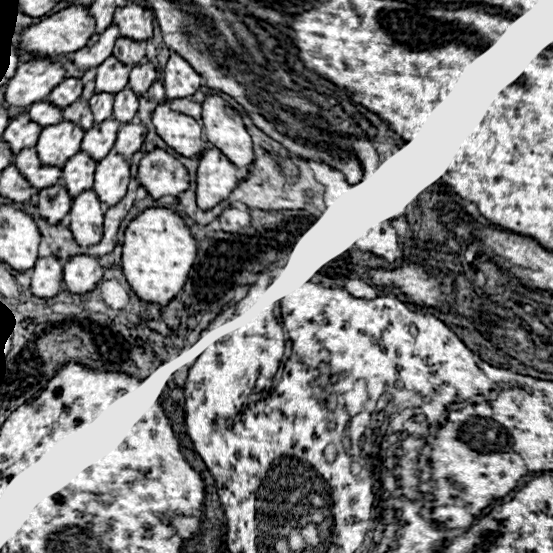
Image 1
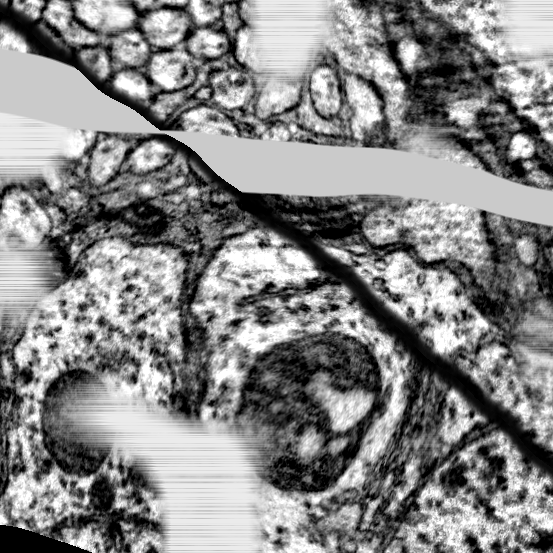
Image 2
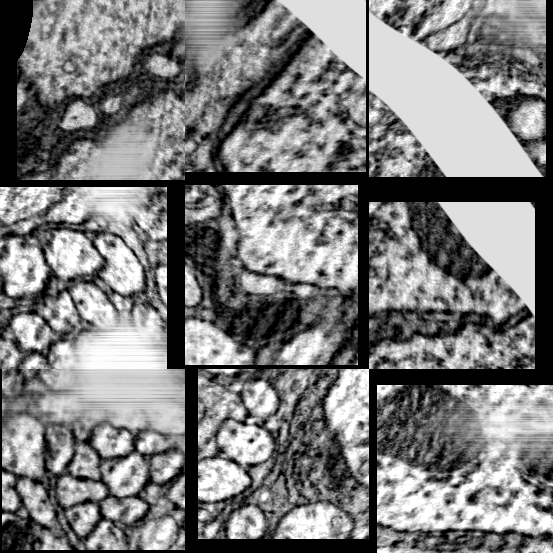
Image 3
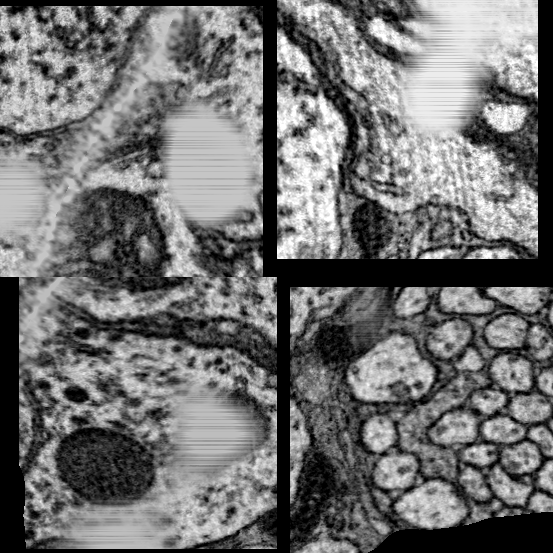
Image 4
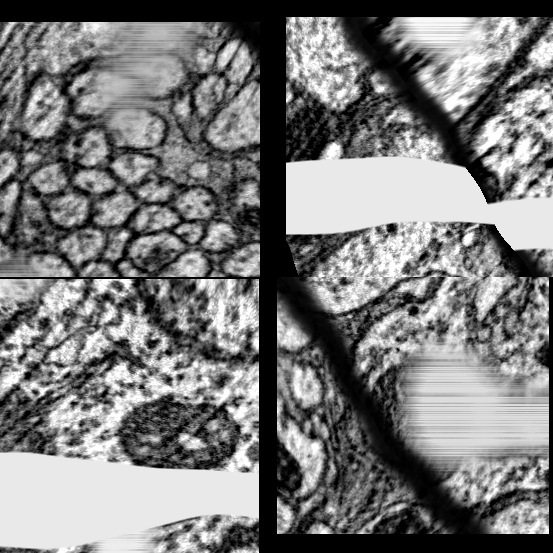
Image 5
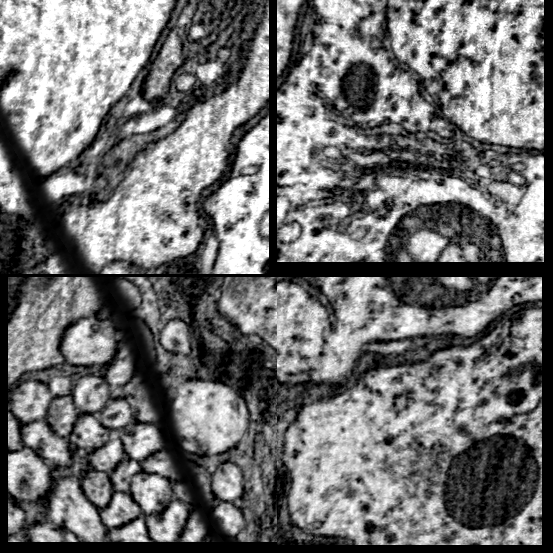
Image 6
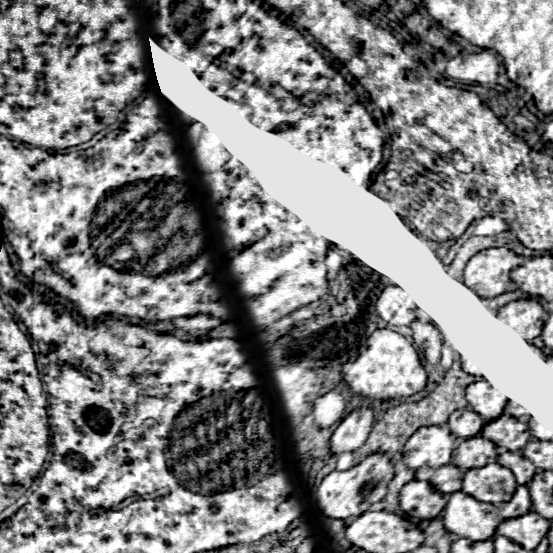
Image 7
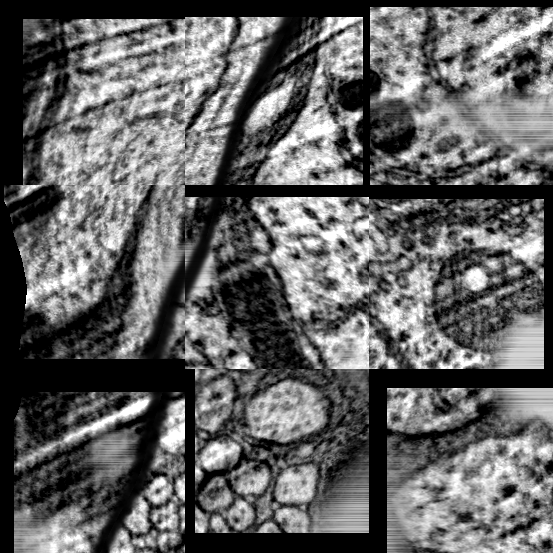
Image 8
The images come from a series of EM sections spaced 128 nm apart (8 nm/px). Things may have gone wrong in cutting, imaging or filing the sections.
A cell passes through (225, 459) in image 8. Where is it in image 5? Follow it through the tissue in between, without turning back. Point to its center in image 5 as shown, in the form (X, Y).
(156, 191)

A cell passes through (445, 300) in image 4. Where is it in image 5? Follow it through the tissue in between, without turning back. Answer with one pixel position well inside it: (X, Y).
(166, 77)

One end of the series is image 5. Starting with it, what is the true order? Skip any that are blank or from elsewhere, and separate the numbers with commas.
5, 7, 3, 4, 6, 2, 1, 8

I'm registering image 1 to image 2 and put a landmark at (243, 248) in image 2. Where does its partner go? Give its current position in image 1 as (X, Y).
(217, 357)

